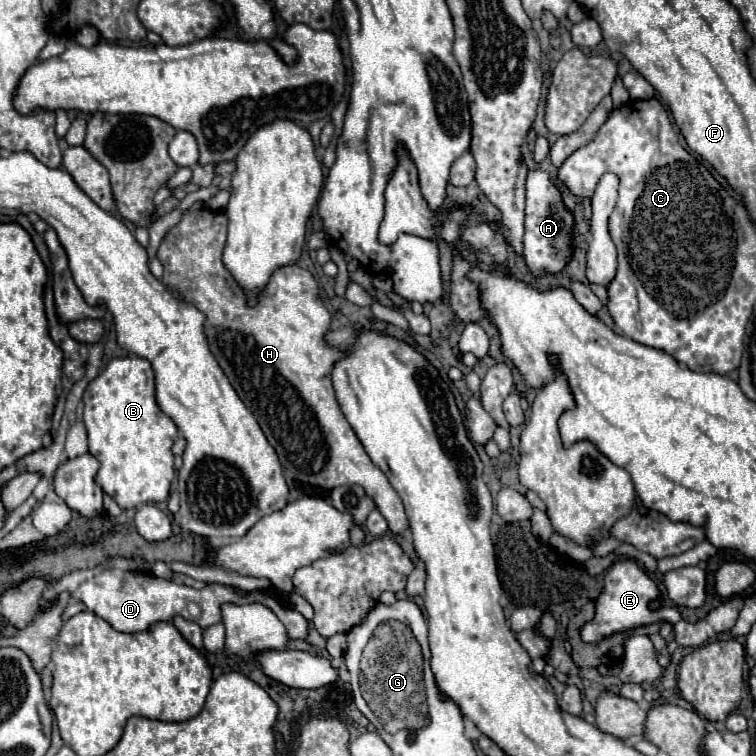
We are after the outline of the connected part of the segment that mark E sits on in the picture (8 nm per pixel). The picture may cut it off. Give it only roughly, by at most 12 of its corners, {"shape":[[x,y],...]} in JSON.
{"shape":[[634,561],[604,573],[586,643],[640,625],[680,619],[678,609],[650,609],[654,579]]}

